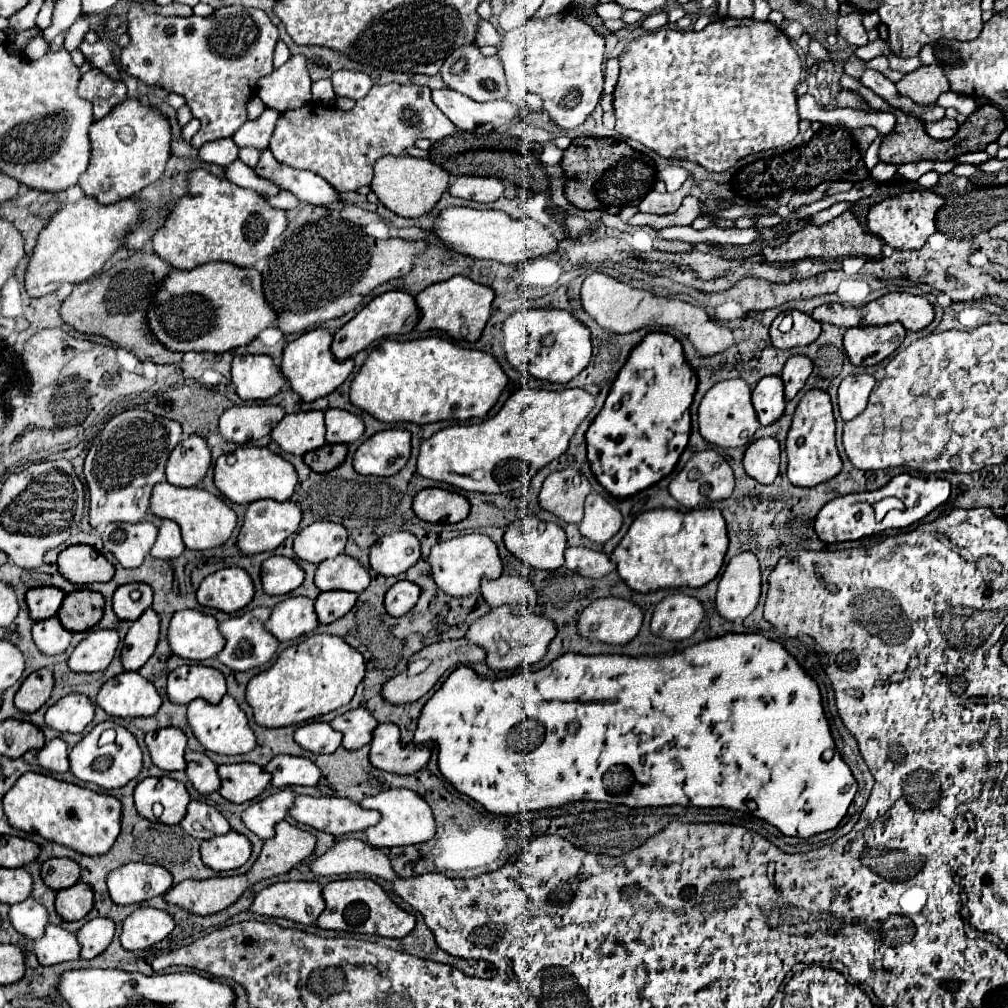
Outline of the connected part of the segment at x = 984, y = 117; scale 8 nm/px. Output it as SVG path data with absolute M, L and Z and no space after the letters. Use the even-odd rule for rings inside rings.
M996 105L980 107L974 115L968 117L966 123L960 125L960 129L954 137L944 139L944 141L936 141L936 139L928 137L926 127L918 117L912 117L904 111L896 111L894 115L898 115L898 123L896 123L894 131L888 137L884 137L882 147L880 147L880 159L884 163L892 163L892 165L918 163L918 161L952 161L952 159L956 159L964 153L970 153L970 151L984 151L986 145L996 141L998 135L1006 129L1002 111Z

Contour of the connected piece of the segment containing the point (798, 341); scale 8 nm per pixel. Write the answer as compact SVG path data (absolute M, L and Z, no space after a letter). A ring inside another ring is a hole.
M790 311L794 317L794 325L788 333L778 331L780 319L776 319L770 327L770 339L776 349L792 349L798 345L810 345L820 335L820 323L802 311Z

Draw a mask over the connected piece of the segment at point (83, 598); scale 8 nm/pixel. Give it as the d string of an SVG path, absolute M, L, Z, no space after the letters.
M72 591L64 597L58 619L68 631L88 631L94 627L104 611L104 599L100 593L92 591Z

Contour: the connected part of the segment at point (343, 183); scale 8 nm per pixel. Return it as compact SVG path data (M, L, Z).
M388 83L374 85L350 111L318 101L284 111L278 117L270 151L284 165L312 171L344 193L372 183L376 159L386 155L402 157L418 139L438 141L452 133L456 133L456 125L434 105L428 87Z

